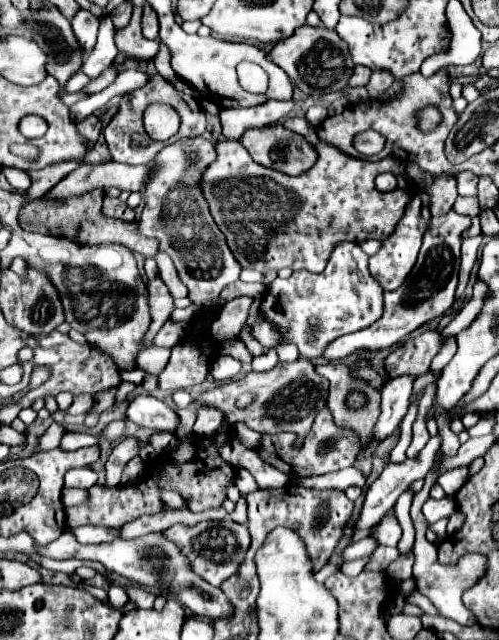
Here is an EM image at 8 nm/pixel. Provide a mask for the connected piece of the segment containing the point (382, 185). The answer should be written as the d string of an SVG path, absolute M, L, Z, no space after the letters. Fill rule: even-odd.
M384 172L384 174L378 174L376 178L376 188L380 192L390 192L396 188L396 176L390 174L390 172Z

